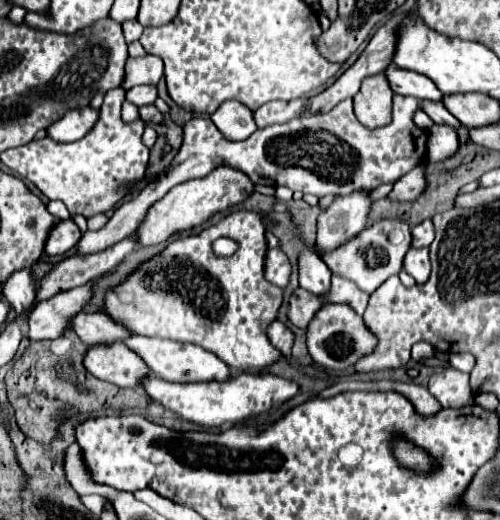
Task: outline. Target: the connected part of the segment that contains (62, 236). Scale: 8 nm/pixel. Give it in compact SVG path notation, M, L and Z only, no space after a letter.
M63 220L51 230L47 244L45 244L45 254L47 256L63 256L67 254L81 238L81 230L73 220Z

